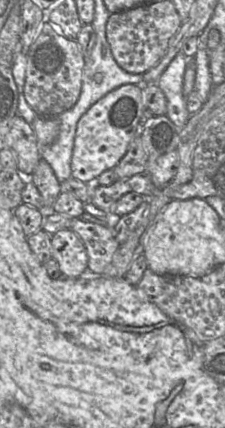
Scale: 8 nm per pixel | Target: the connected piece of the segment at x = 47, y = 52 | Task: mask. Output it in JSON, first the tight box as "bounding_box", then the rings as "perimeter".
{"bounding_box":[24,21,85,117],"perimeter":[[[50,21],[40,30],[26,53],[24,96],[39,117],[58,117],[77,102],[81,87],[85,58],[76,40],[64,37]]]}

